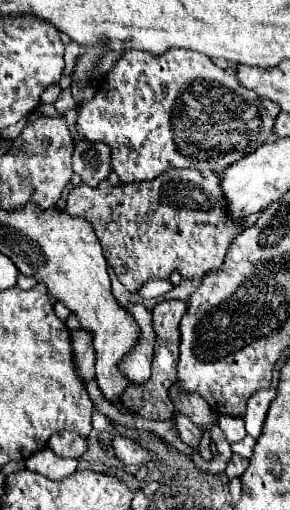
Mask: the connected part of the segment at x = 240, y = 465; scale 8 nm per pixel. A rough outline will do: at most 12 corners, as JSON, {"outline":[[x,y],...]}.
{"outline":[[249,459],[229,461],[225,474],[229,479],[240,477],[248,468]]}

